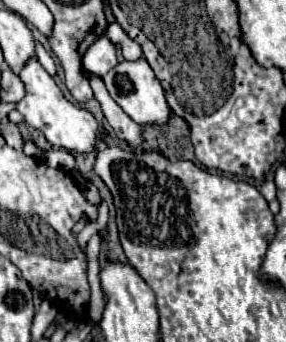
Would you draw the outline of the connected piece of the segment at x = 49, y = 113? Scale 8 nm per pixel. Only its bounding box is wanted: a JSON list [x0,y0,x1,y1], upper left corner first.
[17,60,99,154]

